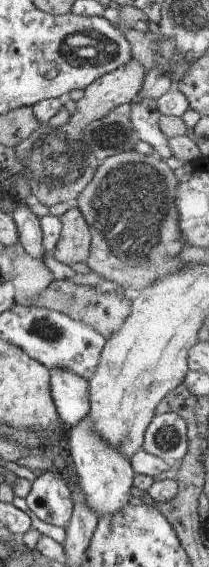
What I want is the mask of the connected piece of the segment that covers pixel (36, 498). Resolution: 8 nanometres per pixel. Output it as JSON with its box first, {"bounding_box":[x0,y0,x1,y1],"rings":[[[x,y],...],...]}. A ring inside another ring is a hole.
{"bounding_box":[25,470,73,527],"rings":[[[46,470],[33,481],[33,487],[25,497],[30,511],[46,523],[63,527],[73,514],[73,499],[68,484],[66,475],[60,474],[57,470]]]}

